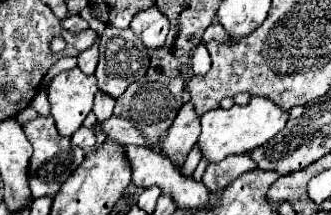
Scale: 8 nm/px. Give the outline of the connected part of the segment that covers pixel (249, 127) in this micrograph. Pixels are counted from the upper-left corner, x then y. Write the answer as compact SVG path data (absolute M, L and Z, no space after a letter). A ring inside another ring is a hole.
M251 95L249 105L233 105L231 109L213 109L207 111L201 117L203 133L199 137L199 145L203 149L203 155L209 161L221 161L227 155L243 155L253 151L255 147L261 147L271 137L275 137L287 123L289 111L281 109L273 103L273 99L267 99L263 95Z

